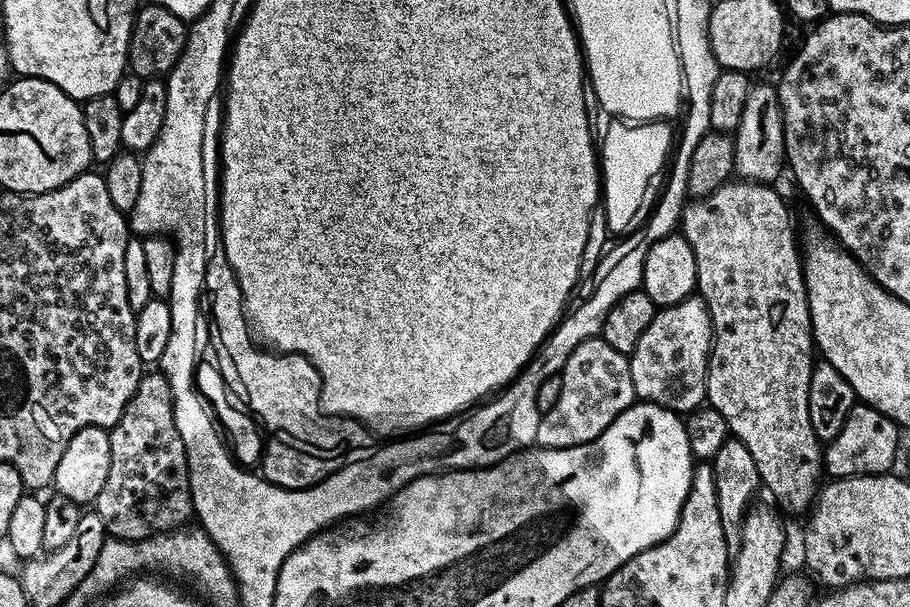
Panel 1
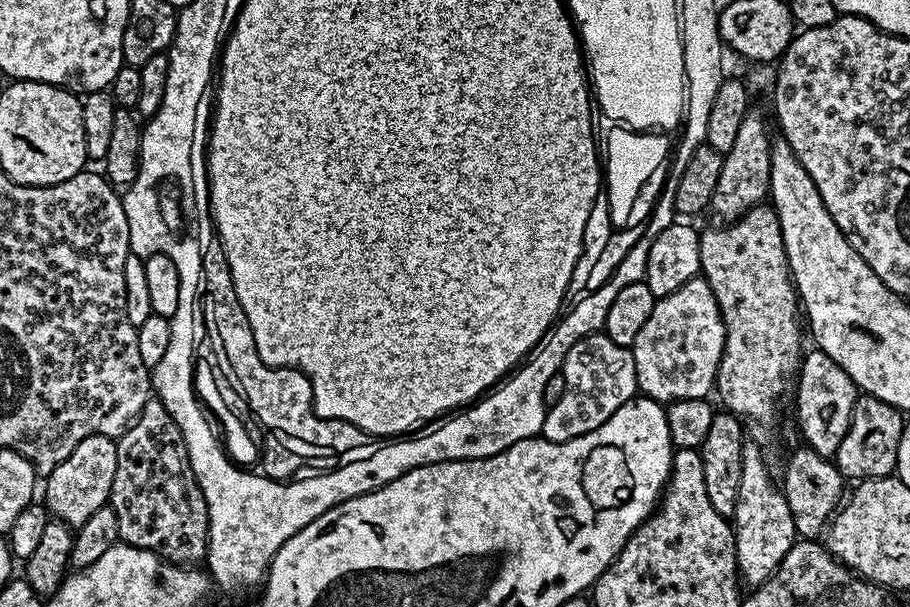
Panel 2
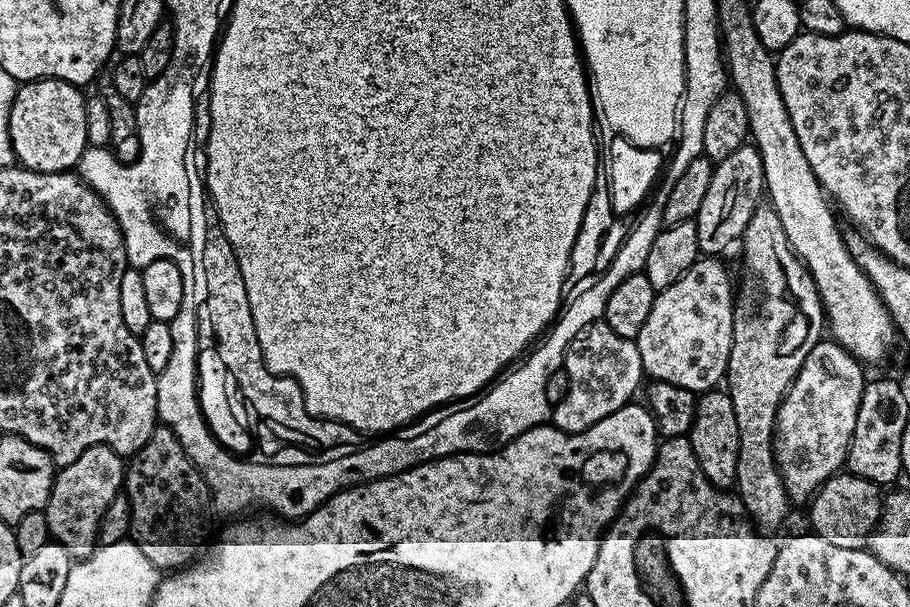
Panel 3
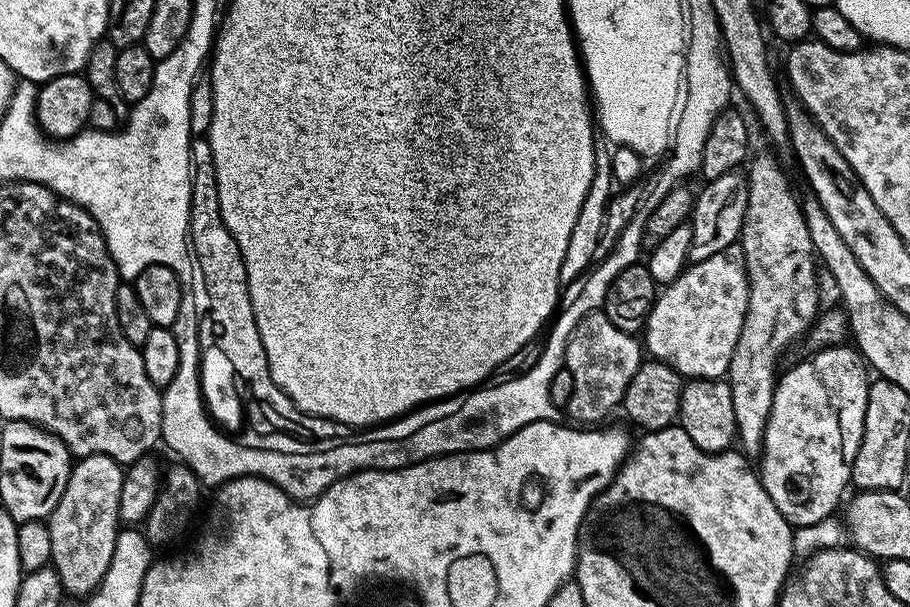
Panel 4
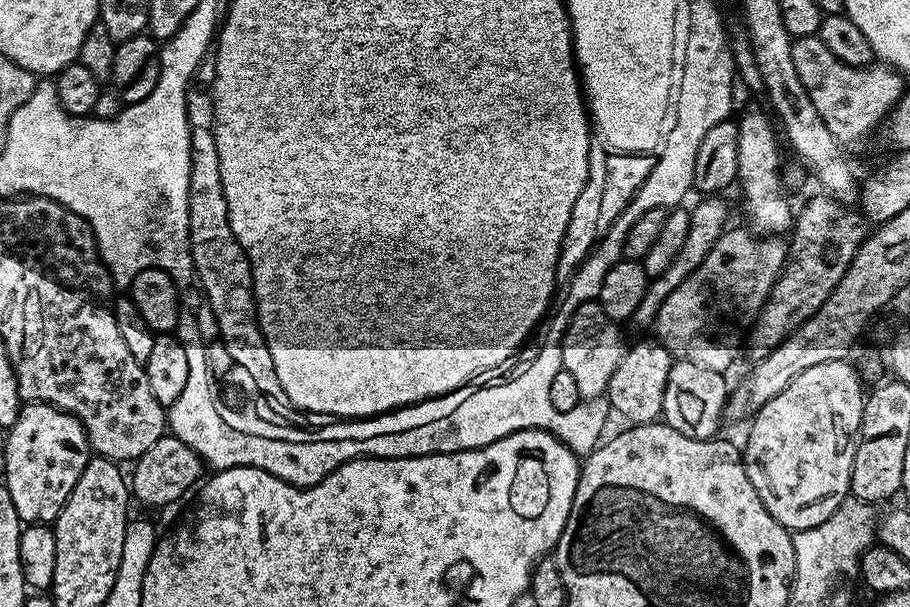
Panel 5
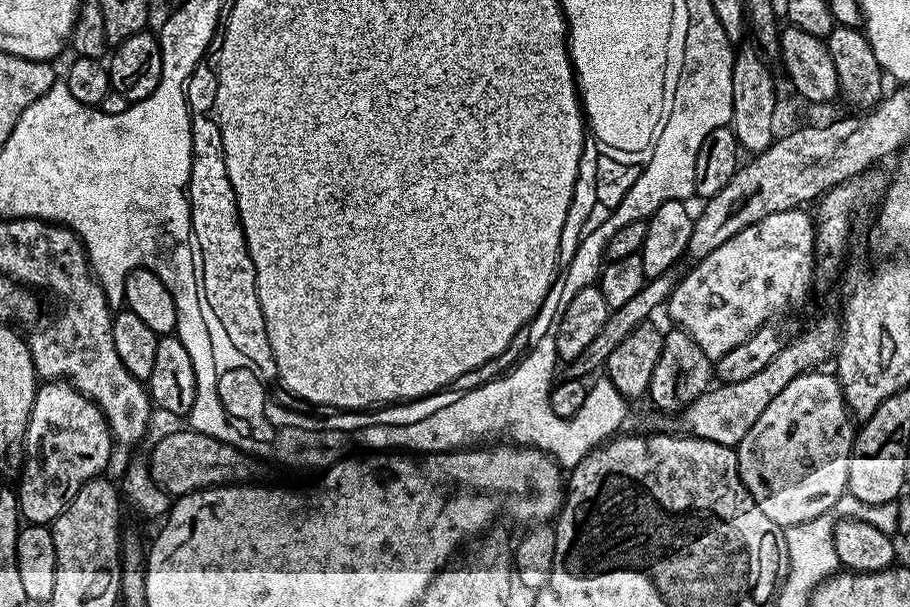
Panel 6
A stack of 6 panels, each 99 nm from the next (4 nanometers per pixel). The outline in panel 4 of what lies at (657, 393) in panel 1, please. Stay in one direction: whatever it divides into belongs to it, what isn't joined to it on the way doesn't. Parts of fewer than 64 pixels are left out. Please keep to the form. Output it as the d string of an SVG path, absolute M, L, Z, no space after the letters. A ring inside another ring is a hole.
M733 246L727 248L724 252L719 252L718 254L714 254L710 258L706 258L702 262L698 262L697 264L689 264L687 268L685 268L682 275L679 276L678 279L672 284L667 285L657 295L656 304L652 307L652 313L648 315L648 319L646 321L646 333L648 332L648 344L646 340L646 348L648 348L653 357L655 359L660 360L664 364L668 364L674 369L674 371L680 373L681 377L684 378L700 378L705 375L704 372L707 368L713 368L713 373L716 374L724 374L727 373L728 370L728 359L730 358L730 354L734 354L734 346L738 342L738 334L742 334L742 322L746 318L746 306L748 305L748 272L744 268L744 256L740 252L739 247Z

